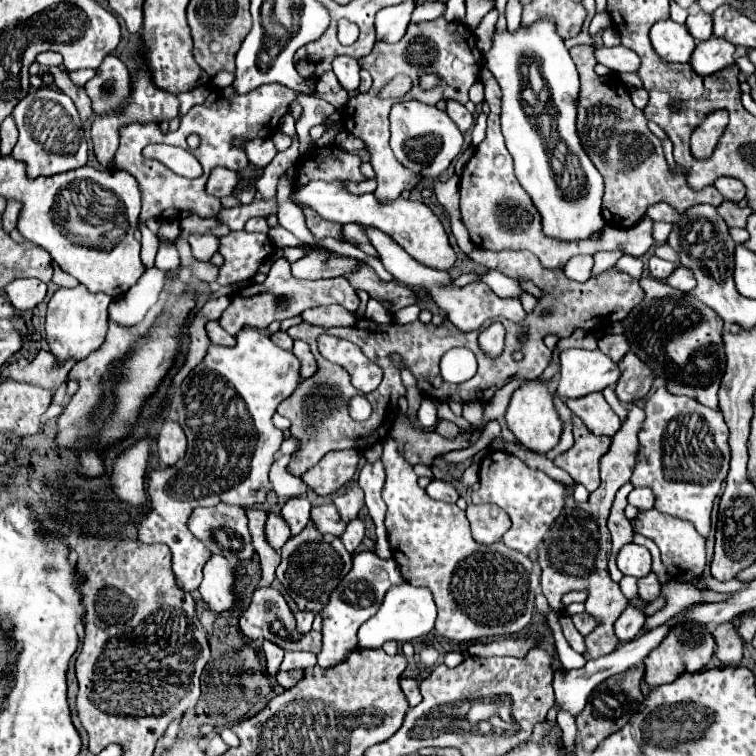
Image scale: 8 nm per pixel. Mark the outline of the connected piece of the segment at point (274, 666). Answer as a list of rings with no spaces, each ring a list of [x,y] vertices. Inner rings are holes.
[[[264,641],[262,649],[264,649],[264,655],[266,655],[266,669],[268,669],[270,677],[274,677],[278,673],[278,669],[280,669],[280,663],[282,663],[282,657],[284,657],[284,649],[274,645],[272,641]]]

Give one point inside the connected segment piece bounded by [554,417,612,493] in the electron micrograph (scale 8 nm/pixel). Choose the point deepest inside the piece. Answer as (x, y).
(581, 462)

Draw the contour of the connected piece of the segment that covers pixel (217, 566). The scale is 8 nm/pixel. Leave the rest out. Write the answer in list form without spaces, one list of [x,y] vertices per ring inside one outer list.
[[[212,555],[204,567],[202,585],[198,587],[210,613],[230,611],[238,603],[234,585],[236,585],[234,565],[222,555]]]

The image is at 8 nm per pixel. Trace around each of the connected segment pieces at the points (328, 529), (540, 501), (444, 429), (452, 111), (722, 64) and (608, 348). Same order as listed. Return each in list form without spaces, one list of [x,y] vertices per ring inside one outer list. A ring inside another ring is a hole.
[[[334,503],[314,507],[312,509],[312,521],[318,525],[320,533],[332,533],[336,537],[340,537],[346,529],[346,523],[340,519],[340,513],[338,513]]]
[[[504,451],[488,453],[482,459],[478,475],[480,475],[480,489],[472,491],[472,503],[494,503],[502,507],[512,519],[512,527],[502,537],[502,543],[524,555],[536,549],[544,533],[550,529],[552,521],[562,513],[566,501],[574,495],[574,487],[566,487],[548,477],[546,473],[530,469],[524,461]]]
[[[440,421],[440,423],[436,425],[436,433],[440,433],[440,435],[446,437],[446,439],[454,439],[454,437],[460,433],[460,429],[458,429],[454,423],[450,423],[450,421]]]
[[[448,101],[448,107],[446,107],[446,113],[450,115],[450,119],[458,125],[458,129],[462,131],[468,131],[472,125],[474,125],[474,115],[460,103],[456,101]]]
[[[710,37],[710,41],[702,41],[696,45],[690,65],[698,75],[712,75],[712,73],[732,67],[734,53],[736,53],[734,45],[718,37]]]
[[[604,335],[600,341],[598,341],[598,349],[606,355],[612,357],[612,361],[622,361],[622,357],[630,351],[630,345],[628,345],[628,339],[624,335]]]

